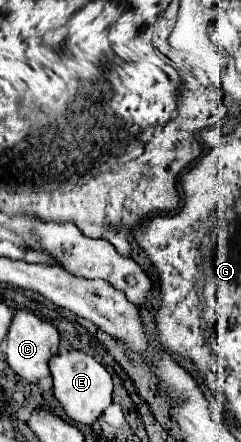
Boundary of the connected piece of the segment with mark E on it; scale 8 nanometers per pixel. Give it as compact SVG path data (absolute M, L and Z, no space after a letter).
M71 348L67 352L59 352L57 356L53 356L49 368L53 376L55 398L61 402L61 406L65 408L71 420L81 424L93 424L103 414L103 410L111 404L113 380L109 372L93 356Z

